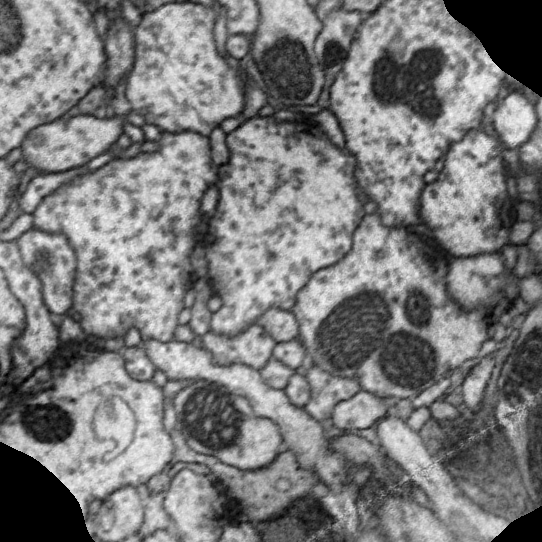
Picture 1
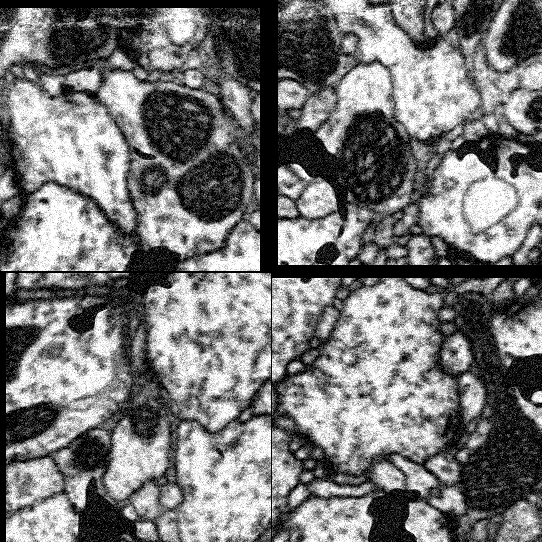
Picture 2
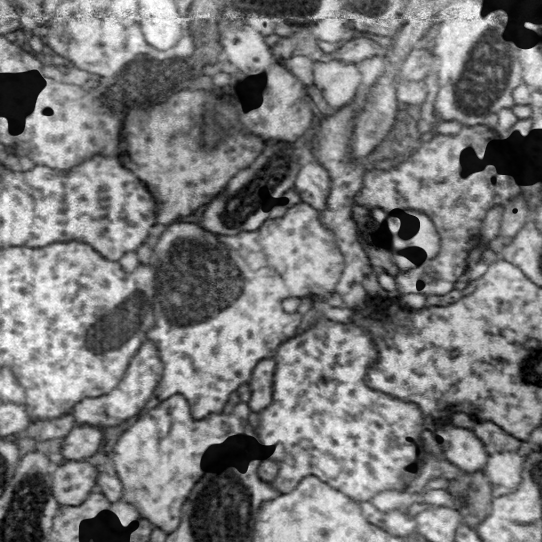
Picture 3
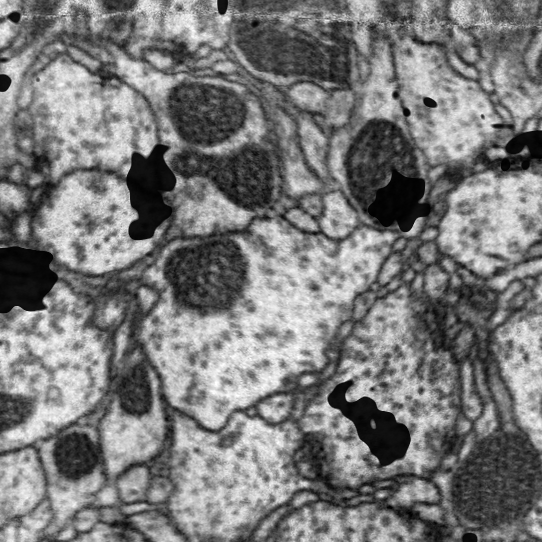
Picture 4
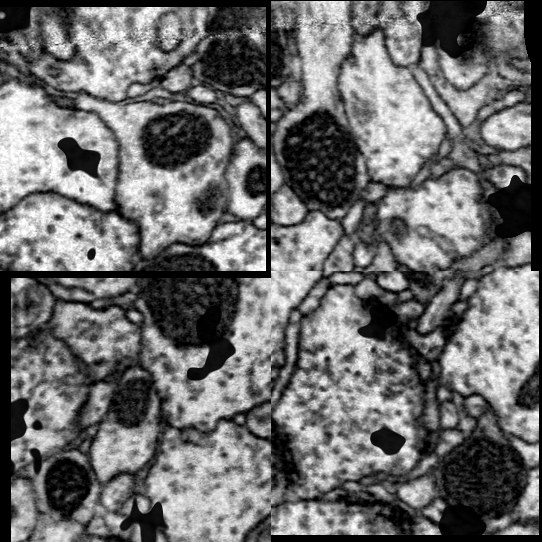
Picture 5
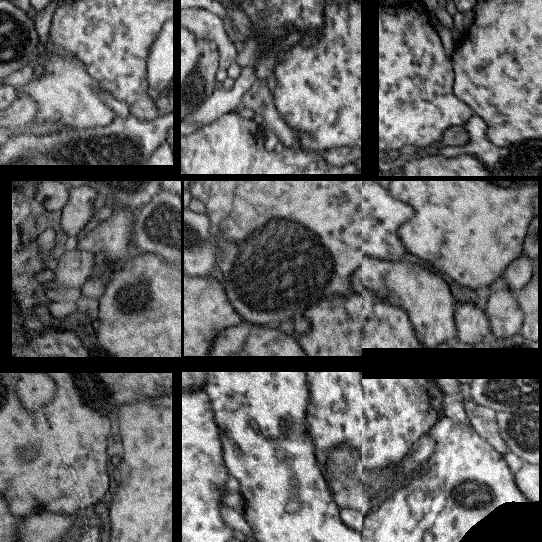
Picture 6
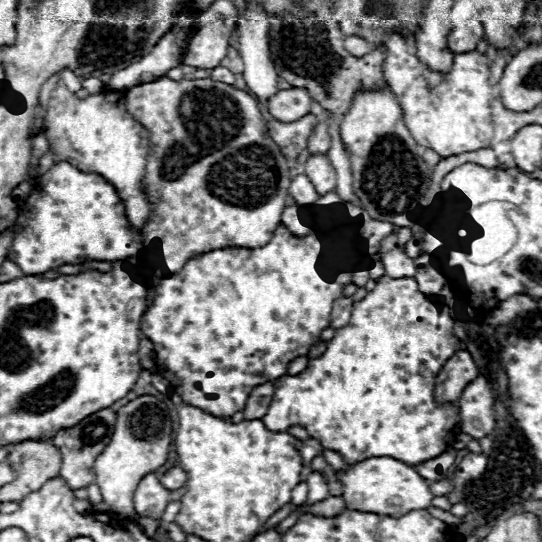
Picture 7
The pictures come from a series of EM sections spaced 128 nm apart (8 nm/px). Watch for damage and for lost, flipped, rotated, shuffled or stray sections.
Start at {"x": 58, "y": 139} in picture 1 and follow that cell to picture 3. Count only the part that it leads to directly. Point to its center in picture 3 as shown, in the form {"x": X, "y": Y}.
{"x": 437, "y": 524}

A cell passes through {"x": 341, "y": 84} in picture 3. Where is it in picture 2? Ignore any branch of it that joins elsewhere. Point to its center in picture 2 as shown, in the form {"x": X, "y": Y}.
{"x": 289, "y": 95}

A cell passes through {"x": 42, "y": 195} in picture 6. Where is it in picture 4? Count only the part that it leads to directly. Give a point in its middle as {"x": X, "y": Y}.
{"x": 339, "y": 108}

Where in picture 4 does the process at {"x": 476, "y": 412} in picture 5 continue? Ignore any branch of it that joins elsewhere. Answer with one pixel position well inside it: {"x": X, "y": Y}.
{"x": 487, "y": 424}

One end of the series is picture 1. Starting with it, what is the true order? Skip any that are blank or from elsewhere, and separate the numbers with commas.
1, 7, 2, 4, 5, 6, 3

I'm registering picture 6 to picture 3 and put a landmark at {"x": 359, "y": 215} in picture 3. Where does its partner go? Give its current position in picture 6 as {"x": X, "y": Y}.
{"x": 166, "y": 114}

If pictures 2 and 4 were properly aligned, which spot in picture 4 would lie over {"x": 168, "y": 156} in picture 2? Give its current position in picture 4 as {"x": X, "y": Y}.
{"x": 193, "y": 138}

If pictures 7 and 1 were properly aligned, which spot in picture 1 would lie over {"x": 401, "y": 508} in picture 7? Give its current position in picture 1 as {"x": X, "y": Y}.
{"x": 30, "y": 140}

